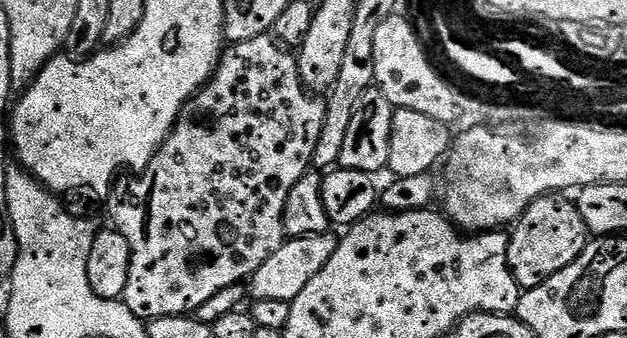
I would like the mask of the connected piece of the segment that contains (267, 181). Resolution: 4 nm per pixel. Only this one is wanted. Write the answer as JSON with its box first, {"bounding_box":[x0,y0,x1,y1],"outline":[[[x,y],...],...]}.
{"bounding_box":[106,36,327,320],"outline":[[[264,36],[236,42],[224,49],[219,58],[219,67],[211,79],[190,98],[175,121],[171,134],[163,141],[163,147],[153,156],[153,160],[138,176],[131,179],[120,177],[116,181],[109,197],[106,199],[107,210],[111,213],[110,225],[129,240],[131,263],[129,264],[129,284],[125,284],[122,301],[133,312],[133,316],[144,320],[161,316],[177,316],[178,314],[194,315],[221,288],[229,288],[246,283],[251,275],[281,248],[285,241],[283,232],[283,213],[285,200],[289,200],[289,192],[293,192],[293,184],[301,180],[312,169],[317,152],[317,140],[321,140],[321,128],[325,124],[327,104],[322,97],[312,96],[303,85],[299,75],[298,57],[290,49],[284,48],[274,37]]]}

